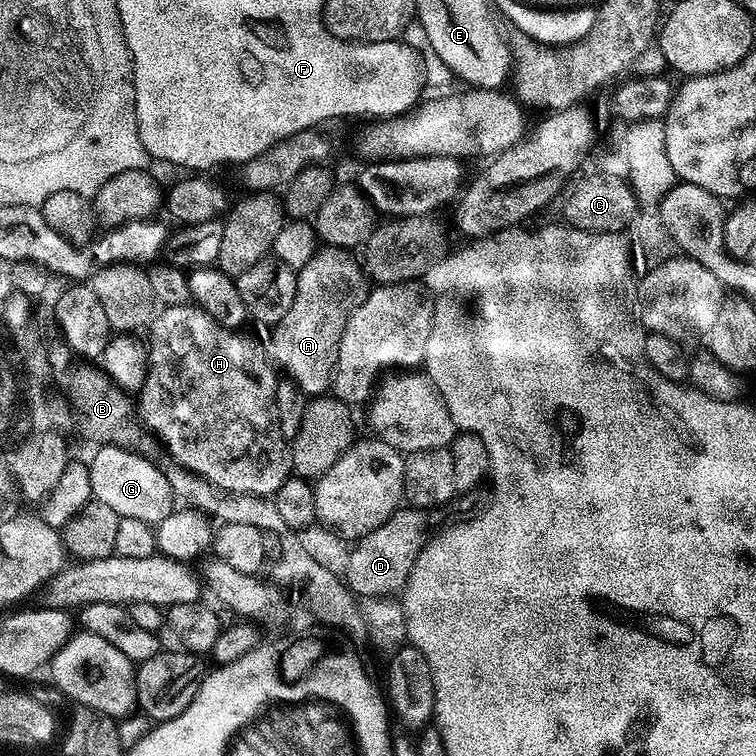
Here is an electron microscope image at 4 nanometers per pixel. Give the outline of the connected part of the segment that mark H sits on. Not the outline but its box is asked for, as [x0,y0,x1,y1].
[138,302,293,497]

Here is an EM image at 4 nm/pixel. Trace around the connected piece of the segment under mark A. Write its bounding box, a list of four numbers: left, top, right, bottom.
[271,246,370,398]

